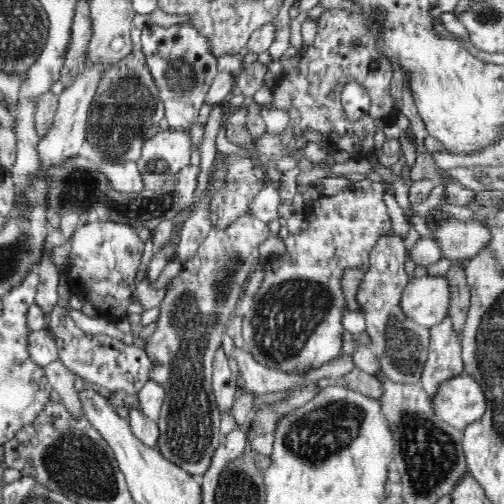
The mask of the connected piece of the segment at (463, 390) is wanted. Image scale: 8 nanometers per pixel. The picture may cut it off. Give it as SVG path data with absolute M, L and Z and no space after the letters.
M463 372L460 376L454 376L446 382L442 382L436 390L436 396L431 400L436 417L450 424L456 430L464 431L468 424L474 424L480 420L486 412L486 396L476 380Z

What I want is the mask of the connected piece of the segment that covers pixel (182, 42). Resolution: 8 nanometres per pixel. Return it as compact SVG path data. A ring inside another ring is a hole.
M148 24L141 30L141 45L146 64L162 95L169 128L190 129L198 120L198 111L218 74L217 57L210 50L209 40L191 25Z

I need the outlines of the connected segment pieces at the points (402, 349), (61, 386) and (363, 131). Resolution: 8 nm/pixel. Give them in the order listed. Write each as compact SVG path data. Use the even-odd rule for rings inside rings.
M393 230L389 235L380 236L370 251L369 261L369 269L365 272L352 303L365 318L365 330L371 338L371 351L390 381L406 385L420 384L429 356L430 331L429 328L406 318L400 308L403 288L410 282L404 269L406 262L404 239Z
M60 360L52 362L43 369L46 379L52 389L59 393L60 401L64 402L64 407L75 417L80 418L83 414L79 394L74 388L76 374L70 371Z
M342 8L326 9L324 14L316 20L316 25L318 25L318 30L313 44L303 51L296 70L285 72L272 89L272 101L271 105L268 106L287 110L290 119L290 126L287 126L282 133L282 144L294 146L304 131L316 130L316 132L321 132L326 136L335 148L349 153L352 159L358 160L367 157L374 151L373 136L375 132L379 128L385 127L382 120L390 118L392 110L397 110L389 91L390 82L392 82L392 65L390 65L388 58L374 51L374 43L382 30L382 25L374 25L372 20L363 14L342 10ZM373 58L378 60L380 67L372 71L368 66L370 66ZM348 81L359 82L371 97L371 110L363 120L351 120L343 109L341 92Z

